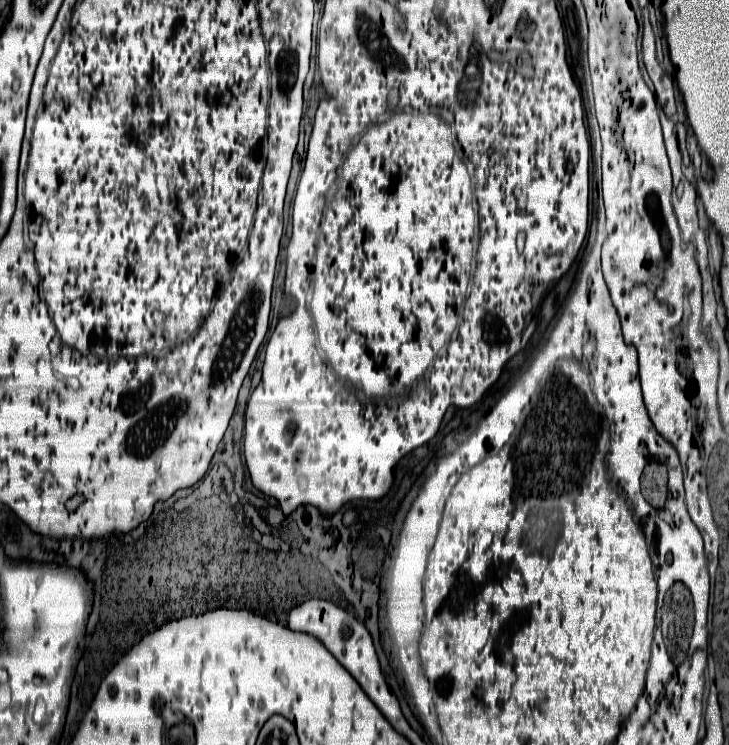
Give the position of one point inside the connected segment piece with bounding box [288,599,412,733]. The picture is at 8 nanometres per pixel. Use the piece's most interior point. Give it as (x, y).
(346, 637)

